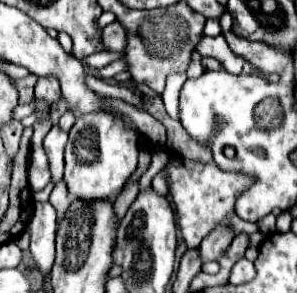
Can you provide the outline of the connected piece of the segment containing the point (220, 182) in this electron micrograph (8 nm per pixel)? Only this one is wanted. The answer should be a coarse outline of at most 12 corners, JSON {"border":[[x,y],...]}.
{"border":[[172,153],[166,173],[188,249],[218,225],[258,231],[236,215],[254,175]]}

